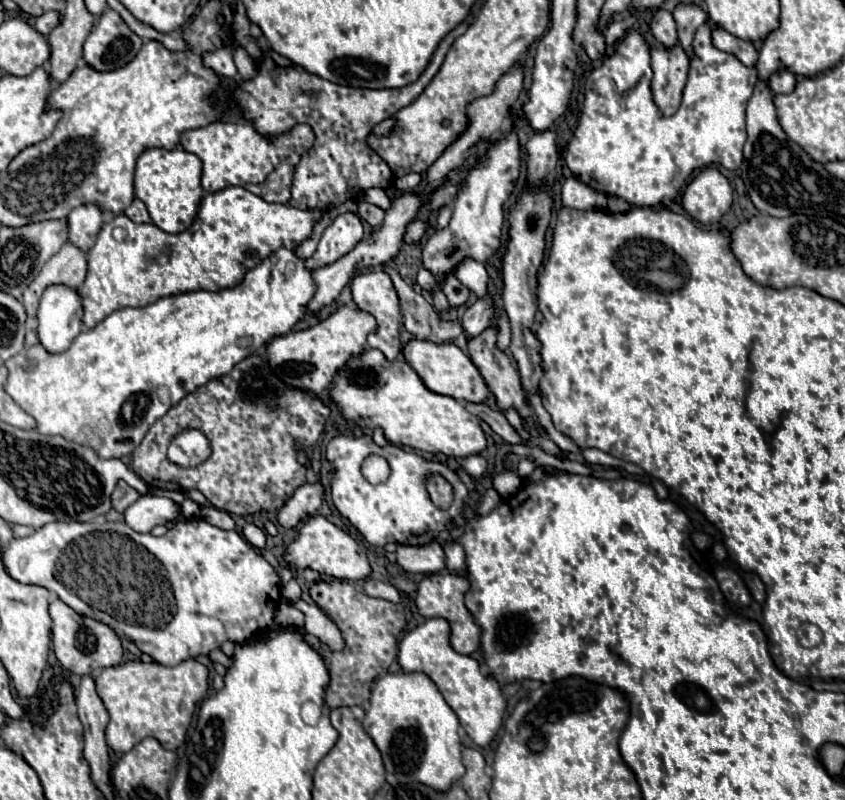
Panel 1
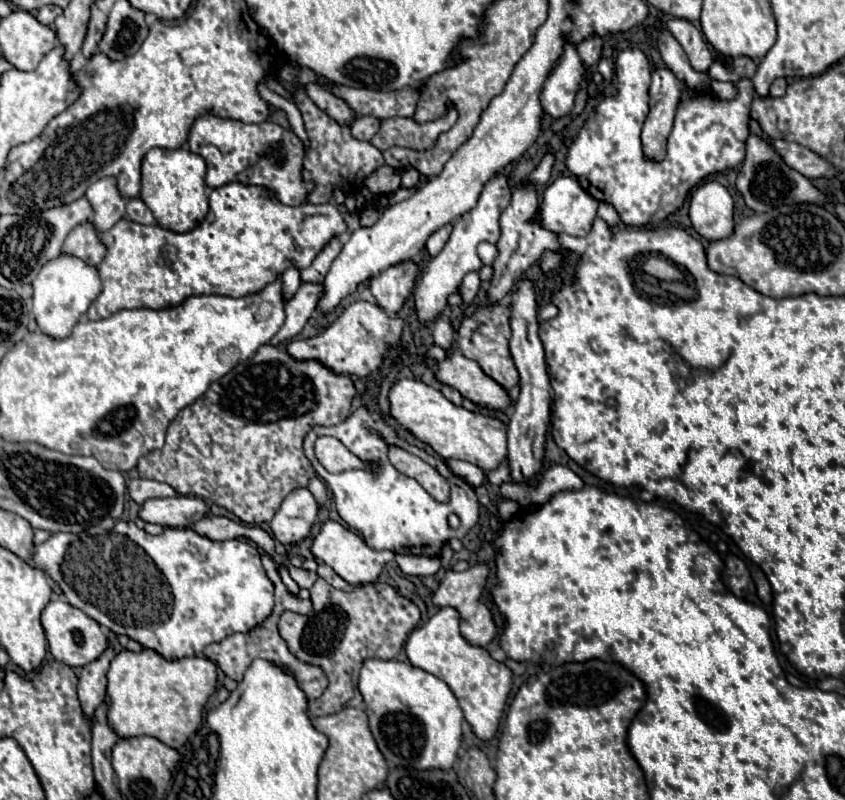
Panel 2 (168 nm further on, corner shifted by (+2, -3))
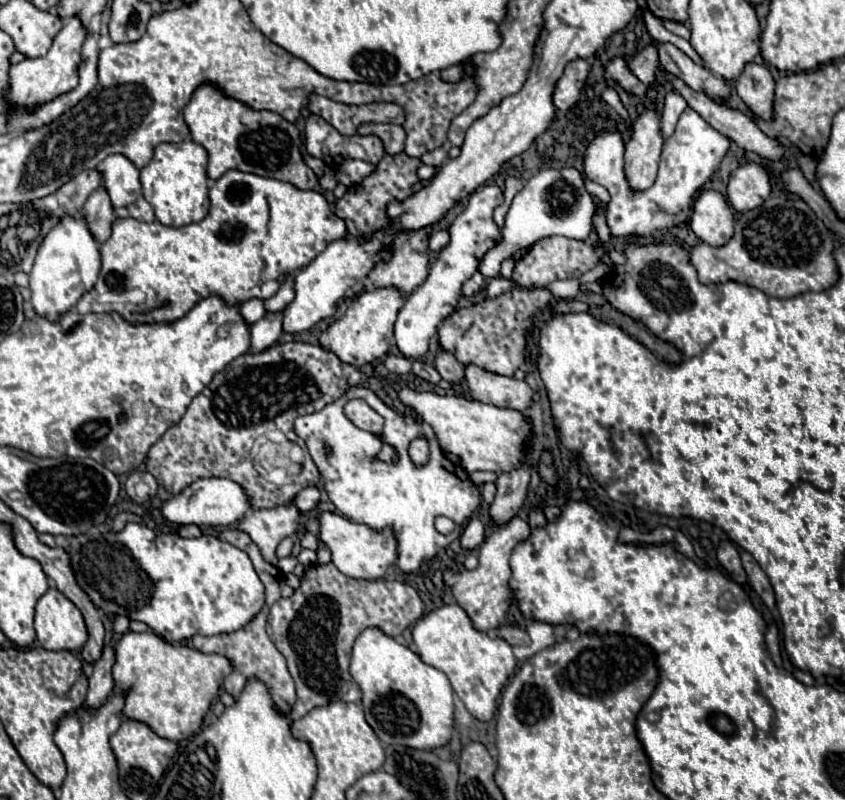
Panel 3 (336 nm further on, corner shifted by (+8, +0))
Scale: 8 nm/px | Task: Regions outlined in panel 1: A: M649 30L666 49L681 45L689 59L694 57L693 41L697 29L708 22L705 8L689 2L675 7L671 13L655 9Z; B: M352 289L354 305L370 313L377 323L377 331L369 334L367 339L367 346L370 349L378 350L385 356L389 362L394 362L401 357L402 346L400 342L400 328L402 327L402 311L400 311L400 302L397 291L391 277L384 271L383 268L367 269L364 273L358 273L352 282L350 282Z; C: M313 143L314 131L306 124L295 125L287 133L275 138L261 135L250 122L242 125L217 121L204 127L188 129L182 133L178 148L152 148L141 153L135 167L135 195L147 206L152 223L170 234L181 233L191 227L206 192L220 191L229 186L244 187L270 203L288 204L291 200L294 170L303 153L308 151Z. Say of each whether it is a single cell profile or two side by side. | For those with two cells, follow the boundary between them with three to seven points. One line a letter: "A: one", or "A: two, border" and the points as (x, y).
A: two, border (672, 13), (676, 28), (679, 43)
B: one
C: two, border (179, 147), (192, 152), (200, 160), (200, 184), (205, 192)

